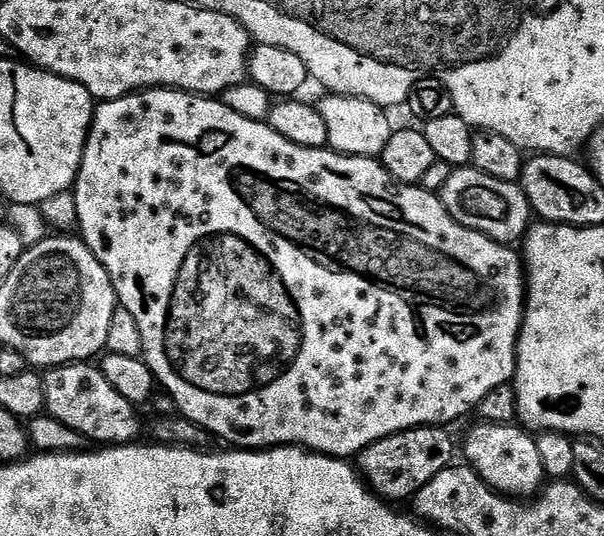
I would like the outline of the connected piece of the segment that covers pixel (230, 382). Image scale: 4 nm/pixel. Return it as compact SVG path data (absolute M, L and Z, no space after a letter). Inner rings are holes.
M146 89L146 90L144 90L144 91L139 91L139 92L136 92L136 93L134 93L134 94L132 94L132 95L125 95L125 96L123 96L123 98L122 98L122 99L107 99L107 100L104 100L104 101L101 101L101 102L98 102L98 103L97 103L97 104L96 104L96 107L95 107L95 110L94 110L94 112L93 112L93 123L92 123L92 125L91 125L91 126L89 126L89 136L88 136L88 137L87 137L87 141L86 141L86 142L85 142L85 148L84 148L84 149L83 149L83 157L82 157L82 158L81 158L81 168L80 168L80 169L79 169L79 173L78 173L78 174L77 174L77 181L76 181L76 183L74 183L74 184L73 184L73 186L72 186L72 188L71 188L71 190L72 190L72 192L73 192L73 196L74 196L74 197L75 197L75 205L76 205L76 206L77 206L77 227L78 227L78 228L79 228L79 235L80 235L80 238L82 238L82 239L84 239L84 240L85 240L85 244L86 244L86 245L88 245L88 246L89 246L89 248L90 248L90 249L91 249L91 253L95 253L95 257L99 257L99 265L103 265L103 269L107 269L107 277L111 277L111 285L112 285L112 286L113 286L113 288L114 288L114 289L115 289L115 293L116 293L116 294L117 294L117 302L118 302L118 304L120 304L120 306L121 306L121 307L122 307L122 308L123 308L123 309L124 309L124 310L125 310L125 311L126 311L126 312L127 312L127 313L131 313L131 317L135 317L135 325L139 325L139 337L143 337L143 349L142 349L142 350L141 350L141 355L142 355L142 356L143 356L143 358L144 358L144 361L145 361L145 363L146 363L146 365L147 365L147 366L148 366L148 367L150 367L150 369L151 369L151 370L152 370L152 371L153 371L153 378L154 378L154 380L156 380L156 382L157 382L157 383L158 383L158 384L160 384L160 386L161 386L161 387L162 387L162 388L163 388L163 389L164 389L164 391L166 391L166 393L168 393L168 394L169 394L169 395L170 395L170 396L171 396L171 397L172 397L172 398L173 398L173 399L174 399L174 401L175 401L175 402L176 402L176 403L177 403L177 410L178 410L178 412L180 412L180 414L181 414L181 415L182 415L182 416L184 416L184 418L187 418L187 419L190 419L190 420L191 420L191 421L195 421L195 425L199 425L199 426L200 426L200 427L202 427L202 428L203 428L203 429L207 429L207 430L208 430L208 431L209 431L209 433L210 433L210 436L213 436L213 437L216 437L216 438L217 438L217 435L218 435L218 437L219 437L219 438L221 438L221 439L226 439L226 441L227 441L227 442L229 442L229 443L226 443L226 444L229 444L229 445L232 445L232 446L233 446L233 447L234 447L234 448L237 448L237 449L268 449L268 448L270 448L270 447L304 447L304 448L305 448L305 450L306 450L306 451L316 451L316 452L317 452L317 454L318 454L318 455L332 455L332 456L333 456L333 458L334 458L334 459L343 459L343 460L348 460L348 459L349 459L349 458L350 458L350 457L356 457L356 456L358 456L358 455L360 455L360 453L361 453L361 451L362 451L362 450L363 450L363 449L367 449L367 448L368 448L368 447L369 447L369 446L371 446L371 444L372 444L372 443L374 443L374 442L375 442L375 441L379 441L379 440L380 440L380 439L386 439L386 438L387 438L387 437L391 437L391 436L392 436L392 435L394 435L394 434L395 434L395 433L399 433L399 432L400 432L400 431L406 431L406 430L407 430L407 429L411 429L411 428L412 428L412 427L445 427L445 426L446 426L446 425L450 425L450 424L449 424L449 423L453 423L453 422L455 422L455 421L456 421L456 419L461 419L461 418L463 418L463 417L464 417L464 415L465 415L465 414L467 414L467 413L468 413L468 411L473 411L473 412L476 412L476 411L477 411L477 410L478 410L478 408L480 408L480 405L481 405L481 403L482 403L482 402L483 402L483 401L484 401L484 400L485 400L485 398L486 398L486 397L487 397L487 393L491 393L491 389L499 389L499 385L503 385L503 384L504 384L504 383L507 383L507 382L510 382L510 380L512 380L512 377L513 377L513 374L515 374L515 372L516 372L516 371L517 371L517 338L518 338L518 337L519 337L519 333L520 333L520 332L521 332L521 322L522 322L522 321L523 321L523 317L524 317L524 316L525 316L525 293L526 293L526 290L527 290L527 276L526 276L526 274L525 274L525 265L524 265L524 262L523 262L523 259L522 259L522 256L521 256L521 255L520 255L520 254L518 254L518 252L517 252L517 255L516 255L516 253L515 253L515 252L513 252L513 250L514 250L514 248L513 248L513 247L512 247L512 246L509 246L509 245L506 245L506 244L503 244L503 243L496 243L496 241L495 241L495 240L493 240L493 239L492 239L492 238L491 238L491 237L487 237L487 236L486 236L486 235L484 235L484 234L483 234L483 233L479 233L479 232L478 232L478 231L476 231L476 230L475 230L475 229L467 229L467 228L466 228L466 227L464 227L464 226L463 226L463 225L459 225L459 221L455 221L455 217L451 217L451 213L447 213L447 209L446 209L446 208L445 208L445 206L444 206L444 205L443 205L443 201L442 201L442 200L441 200L441 197L440 197L440 194L437 194L437 193L434 193L434 192L431 192L431 191L427 191L427 190L425 190L425 188L424 188L424 187L422 187L422 186L420 186L420 185L414 185L414 184L412 184L412 183L401 183L401 182L400 182L400 181L399 181L399 180L398 180L398 179L396 179L396 178L395 178L395 177L391 177L391 173L387 173L387 169L386 169L386 168L385 168L385 166L383 166L383 165L382 165L382 163L381 163L381 160L380 160L380 158L369 158L369 157L367 157L367 156L353 156L353 155L342 155L342 154L341 154L341 153L339 153L339 152L337 152L337 151L334 151L334 150L332 150L332 149L311 149L311 148L310 148L310 147L300 147L300 146L299 146L299 145L295 145L295 144L294 144L294 143L292 143L292 142L291 142L291 141L287 141L287 137L279 137L279 133L275 133L275 129L271 129L271 128L270 128L270 127L269 127L269 124L268 124L268 122L264 122L264 123L260 123L260 122L259 122L259 121L251 121L251 120L250 120L250 119L248 119L248 118L247 118L247 117L239 117L239 113L235 113L235 112L234 112L234 111L232 111L232 110L231 110L231 109L227 109L227 105L226 105L226 104L225 104L225 103L223 103L223 102L221 102L221 100L220 100L220 98L217 98L217 97L206 97L206 96L203 96L203 95L192 95L192 94L191 94L191 93L190 93L190 91L179 91L179 90L176 90L176 89Z

